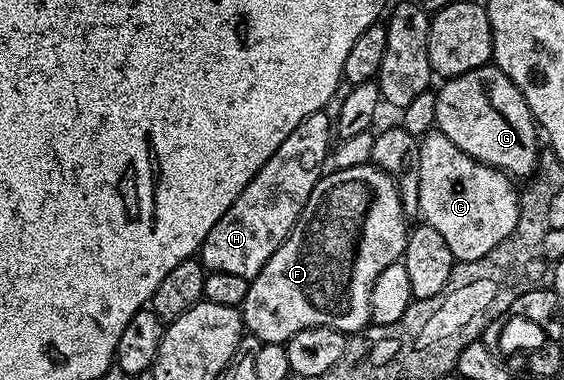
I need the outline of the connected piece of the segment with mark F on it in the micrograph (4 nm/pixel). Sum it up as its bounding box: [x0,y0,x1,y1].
[242,162,410,345]

